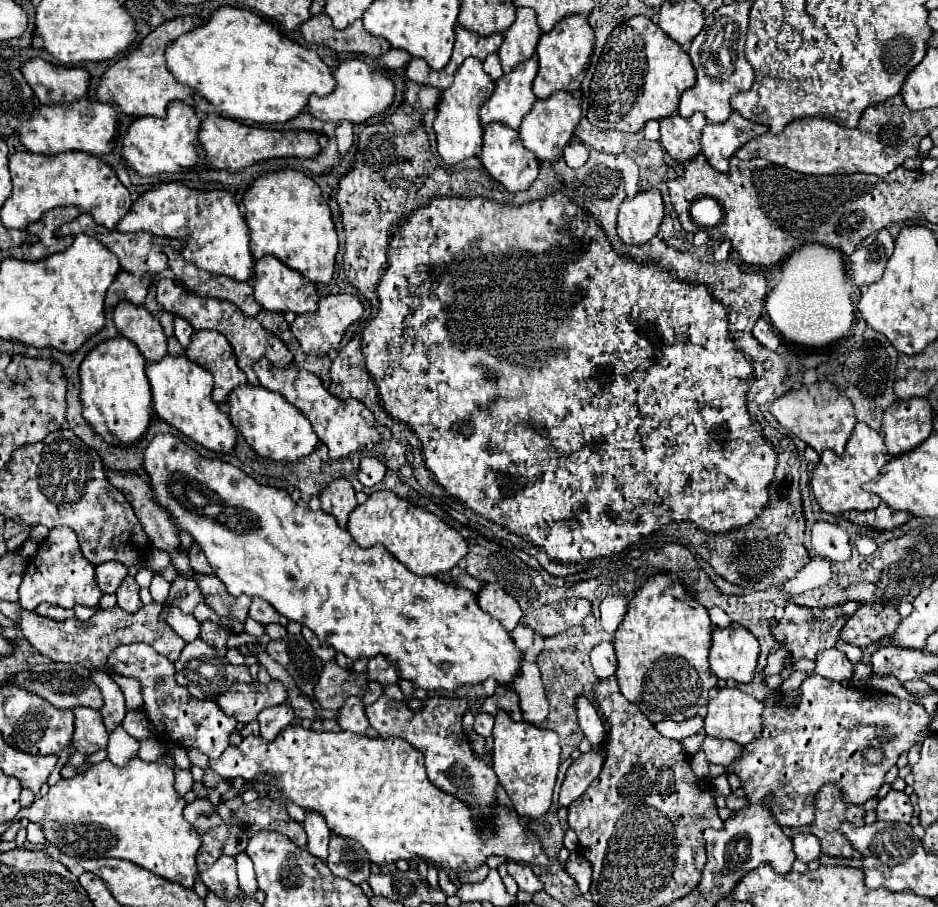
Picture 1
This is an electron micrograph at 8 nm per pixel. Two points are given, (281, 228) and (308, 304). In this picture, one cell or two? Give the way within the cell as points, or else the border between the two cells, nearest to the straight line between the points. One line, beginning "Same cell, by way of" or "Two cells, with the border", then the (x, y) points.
Two cells, with the border (254, 260), (268, 255), (276, 256), (289, 268), (300, 272), (309, 282), (314, 282), (318, 285)

